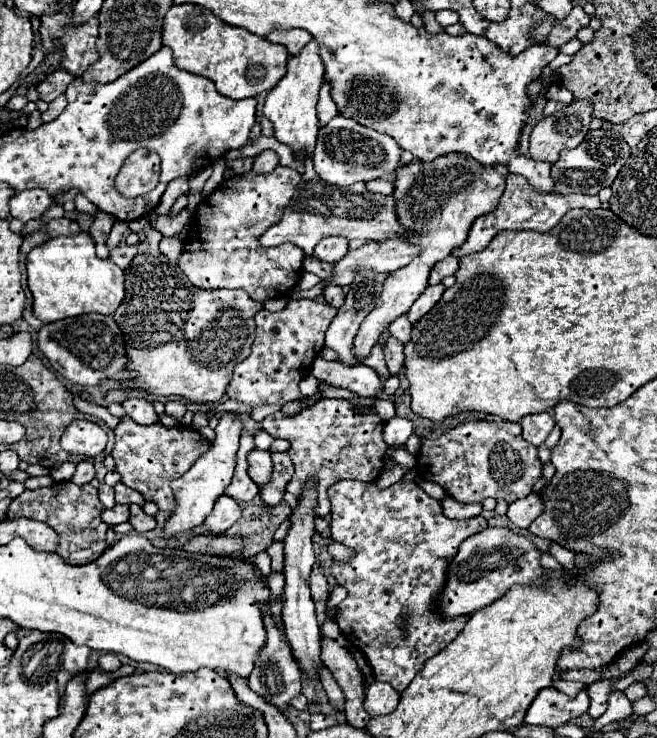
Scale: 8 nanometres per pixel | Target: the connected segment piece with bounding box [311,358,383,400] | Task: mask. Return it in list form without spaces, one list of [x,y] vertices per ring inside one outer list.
[[[315,358],[311,374],[317,380],[323,380],[331,386],[339,386],[349,390],[351,394],[367,400],[377,400],[383,392],[383,382],[379,374],[369,366],[347,366],[339,362],[325,362],[323,358]]]

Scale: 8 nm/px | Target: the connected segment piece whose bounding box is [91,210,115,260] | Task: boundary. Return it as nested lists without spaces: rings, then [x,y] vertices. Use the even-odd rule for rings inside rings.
[[[101,210],[95,214],[95,220],[91,224],[91,236],[93,236],[95,244],[97,244],[97,256],[103,258],[103,260],[109,258],[109,250],[105,246],[105,240],[107,240],[107,234],[109,234],[113,224],[115,224],[115,218],[101,212]]]

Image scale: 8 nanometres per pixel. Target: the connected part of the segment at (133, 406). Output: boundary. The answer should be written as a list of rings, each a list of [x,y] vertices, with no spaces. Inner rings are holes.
[[[131,398],[131,400],[123,402],[123,408],[139,424],[155,424],[157,422],[157,412],[153,410],[153,406],[151,406],[149,400]]]

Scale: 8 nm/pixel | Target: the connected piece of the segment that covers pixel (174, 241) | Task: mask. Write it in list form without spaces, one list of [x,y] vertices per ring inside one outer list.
[[[163,238],[163,240],[159,242],[159,250],[161,250],[161,254],[163,254],[169,262],[177,264],[177,262],[179,262],[179,256],[181,256],[181,252],[183,252],[183,240],[181,240],[181,238]]]

